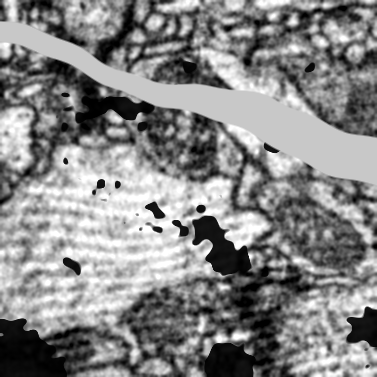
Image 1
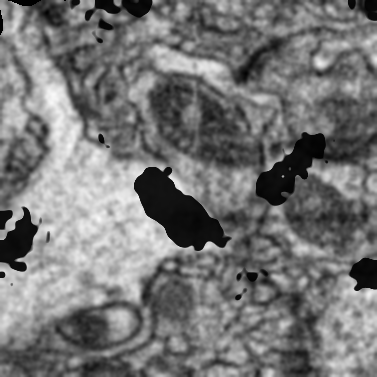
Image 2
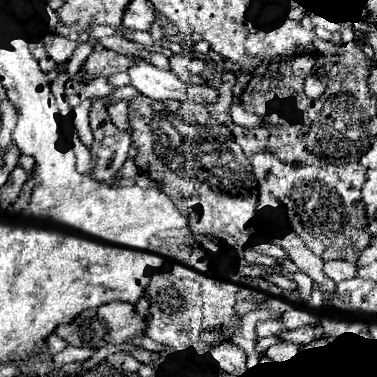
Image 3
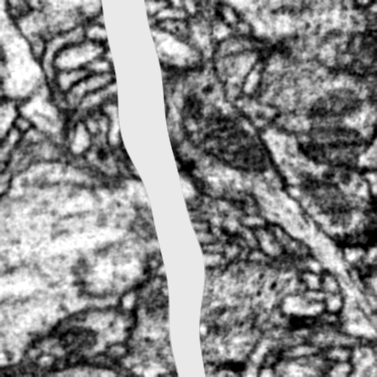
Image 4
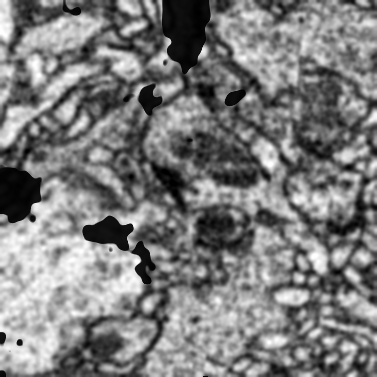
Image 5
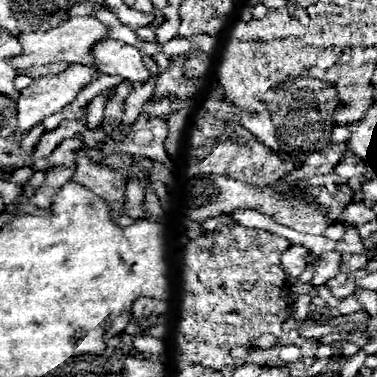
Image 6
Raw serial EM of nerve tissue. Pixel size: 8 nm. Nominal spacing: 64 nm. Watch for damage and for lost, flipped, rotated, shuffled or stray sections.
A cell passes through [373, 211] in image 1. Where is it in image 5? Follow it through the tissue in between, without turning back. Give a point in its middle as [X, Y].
[369, 168]

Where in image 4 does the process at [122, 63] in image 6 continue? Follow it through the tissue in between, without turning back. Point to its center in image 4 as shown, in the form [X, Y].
[178, 53]

